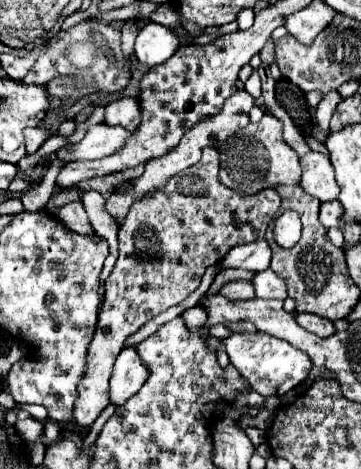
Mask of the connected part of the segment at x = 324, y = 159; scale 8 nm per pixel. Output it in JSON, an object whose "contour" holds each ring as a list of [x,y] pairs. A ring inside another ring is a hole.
{"contour":[[[308,152],[306,156],[300,158],[300,166],[302,166],[300,186],[304,188],[306,194],[318,198],[320,202],[330,202],[338,198],[340,186],[332,176],[332,164],[326,154]]]}

